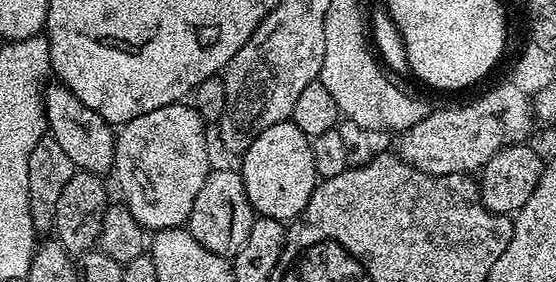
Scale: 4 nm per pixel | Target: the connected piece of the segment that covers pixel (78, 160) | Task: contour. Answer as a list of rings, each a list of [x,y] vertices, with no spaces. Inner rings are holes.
[[[46,86],[43,91],[43,106],[48,134],[59,141],[63,153],[71,157],[74,168],[94,173],[105,173],[113,167],[117,141],[114,128],[102,115],[95,113],[85,104],[80,95],[74,95],[64,86]]]

